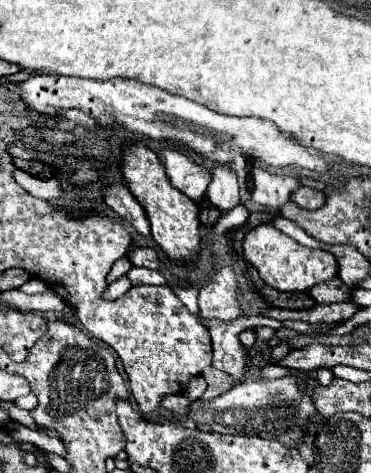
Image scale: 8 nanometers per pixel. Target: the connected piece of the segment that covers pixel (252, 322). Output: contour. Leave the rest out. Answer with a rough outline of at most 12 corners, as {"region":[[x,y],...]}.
{"region":[[241,315],[230,322],[203,319],[213,367],[237,383],[245,379],[249,349],[239,341],[247,327],[279,321]]}

